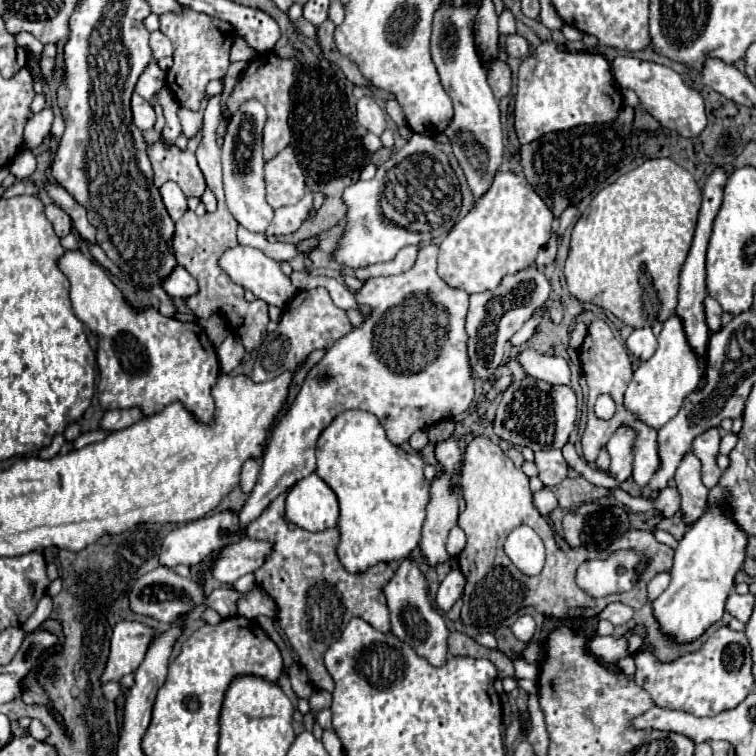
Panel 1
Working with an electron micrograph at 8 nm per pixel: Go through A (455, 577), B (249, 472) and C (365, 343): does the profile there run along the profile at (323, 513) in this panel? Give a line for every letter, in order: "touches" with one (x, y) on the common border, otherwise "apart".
A: apart
B: apart
C: touches (300, 479)

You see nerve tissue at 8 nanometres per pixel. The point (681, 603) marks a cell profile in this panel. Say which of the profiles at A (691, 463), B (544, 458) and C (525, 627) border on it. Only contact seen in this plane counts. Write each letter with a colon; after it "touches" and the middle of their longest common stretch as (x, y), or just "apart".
A: touches (699, 516)
B: apart
C: apart

